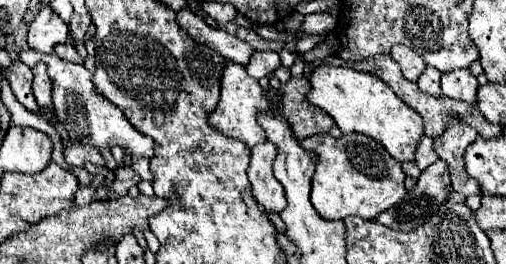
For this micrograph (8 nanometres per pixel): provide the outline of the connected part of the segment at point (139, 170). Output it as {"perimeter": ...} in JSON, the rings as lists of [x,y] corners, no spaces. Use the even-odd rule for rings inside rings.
{"perimeter":[[[27,49],[27,51],[21,51],[19,53],[19,61],[23,61],[27,67],[35,67],[35,63],[43,61],[47,65],[47,73],[53,81],[53,107],[55,107],[55,115],[59,117],[61,125],[67,129],[69,137],[73,141],[79,141],[79,143],[89,143],[93,147],[113,147],[113,145],[121,145],[121,147],[127,147],[131,151],[131,157],[133,157],[133,171],[145,179],[145,181],[151,181],[153,175],[151,175],[151,169],[149,169],[149,161],[153,157],[153,141],[145,135],[141,135],[139,131],[135,131],[131,127],[131,123],[125,119],[123,111],[119,107],[113,107],[113,103],[109,103],[109,99],[105,97],[99,97],[95,93],[95,87],[91,83],[91,71],[87,71],[83,65],[75,65],[75,63],[69,63],[69,61],[63,61],[59,59],[55,53],[51,55],[45,55],[45,53],[39,53],[39,51],[33,51],[33,49]]]}

